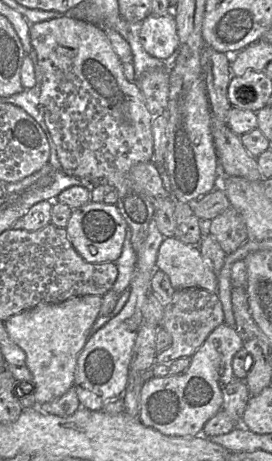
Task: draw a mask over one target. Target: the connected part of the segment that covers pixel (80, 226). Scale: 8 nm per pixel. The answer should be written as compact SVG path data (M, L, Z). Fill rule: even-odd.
M89 201L73 210L65 229L72 246L86 262L105 263L115 262L120 257L127 227L115 204Z

